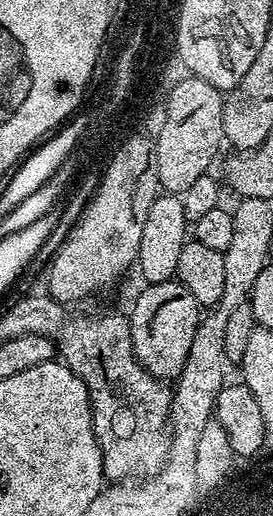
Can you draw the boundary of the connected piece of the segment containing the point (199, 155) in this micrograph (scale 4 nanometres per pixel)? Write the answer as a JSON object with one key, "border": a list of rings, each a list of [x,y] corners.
{"border":[[[186,77],[174,84],[171,92],[167,95],[167,107],[165,108],[166,120],[159,136],[154,138],[154,158],[153,168],[157,171],[159,178],[159,186],[164,192],[170,193],[175,196],[182,196],[185,189],[189,189],[189,185],[193,185],[193,181],[197,181],[197,177],[208,174],[212,170],[211,162],[219,155],[219,146],[224,146],[225,140],[223,138],[223,100],[225,98],[224,92],[217,90],[213,85],[209,85],[205,81],[194,77]]]}

